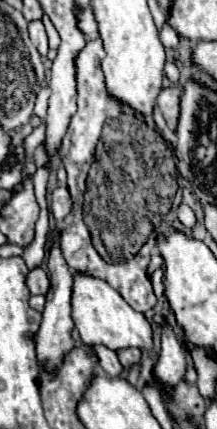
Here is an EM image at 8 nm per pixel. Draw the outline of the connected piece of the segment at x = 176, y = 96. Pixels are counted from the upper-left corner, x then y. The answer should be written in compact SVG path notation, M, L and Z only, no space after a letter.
M168 87L162 89L158 95L158 107L166 119L166 125L174 131L176 129L176 119L178 119L178 111L180 111L180 89L176 87Z

